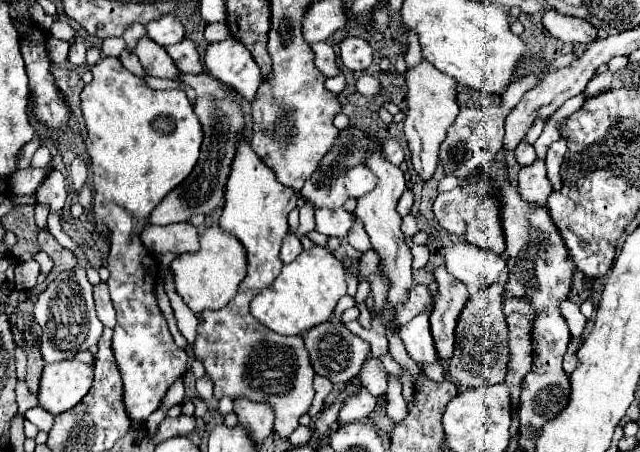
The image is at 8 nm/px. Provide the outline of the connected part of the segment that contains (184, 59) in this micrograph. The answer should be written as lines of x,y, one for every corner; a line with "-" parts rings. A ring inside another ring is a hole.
184,38
184,40
178,42
178,44
166,46
166,52
170,54
170,58
174,60
174,66
176,66
180,72
190,72
190,74
200,74
200,72
204,72
202,64
200,64
200,56
198,56
196,46
194,46
192,40

